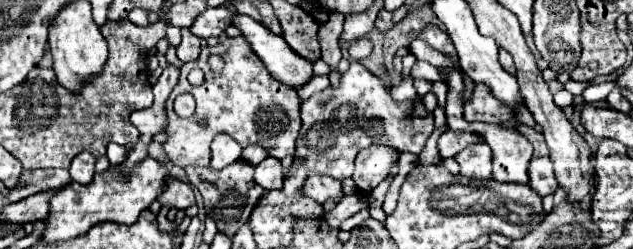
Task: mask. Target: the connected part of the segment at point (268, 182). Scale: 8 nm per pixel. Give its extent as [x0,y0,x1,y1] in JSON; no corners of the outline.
[255,158,283,190]

